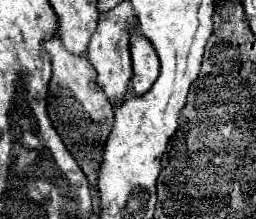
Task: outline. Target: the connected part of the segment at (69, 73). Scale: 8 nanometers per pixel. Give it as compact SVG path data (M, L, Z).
M59 39L45 43L45 49L49 51L53 63L53 77L49 83L49 97L47 97L49 117L57 133L61 135L67 151L73 155L73 159L77 159L81 171L89 179L89 187L97 193L97 177L103 161L105 141L113 127L113 107L99 89L95 81L97 71L87 61L87 57L71 55Z

